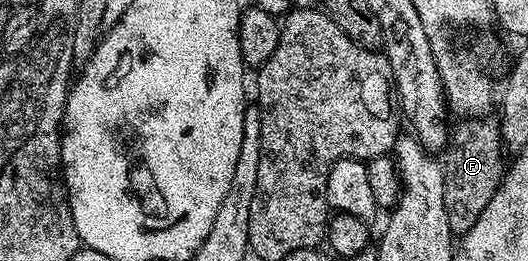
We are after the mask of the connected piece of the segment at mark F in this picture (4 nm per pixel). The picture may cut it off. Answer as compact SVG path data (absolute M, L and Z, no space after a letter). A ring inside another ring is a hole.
M467 117L460 123L463 124L461 124L456 131L454 128L454 130L450 132L449 142L445 148L445 154L442 156L441 162L443 164L445 213L447 214L447 220L449 221L452 232L454 232L456 236L462 237L469 229L473 229L477 217L481 217L481 213L485 213L485 205L489 205L493 193L499 187L499 181L501 178L501 167L499 171L499 165L503 161L505 144L501 137L501 133L499 132L498 118Z

